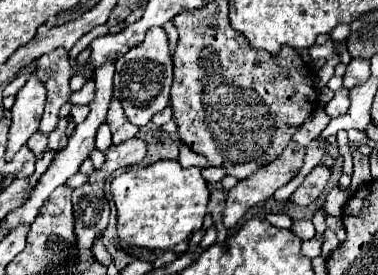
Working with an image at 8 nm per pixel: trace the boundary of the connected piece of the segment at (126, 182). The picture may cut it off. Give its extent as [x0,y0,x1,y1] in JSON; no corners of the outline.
[112,159,210,253]

